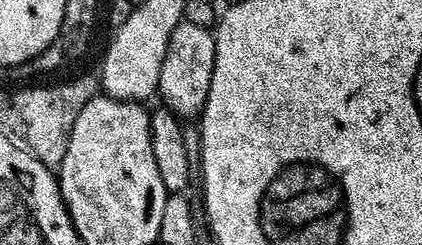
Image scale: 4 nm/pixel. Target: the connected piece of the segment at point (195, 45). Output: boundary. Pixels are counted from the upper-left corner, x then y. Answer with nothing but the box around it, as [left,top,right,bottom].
[158,22,216,118]

